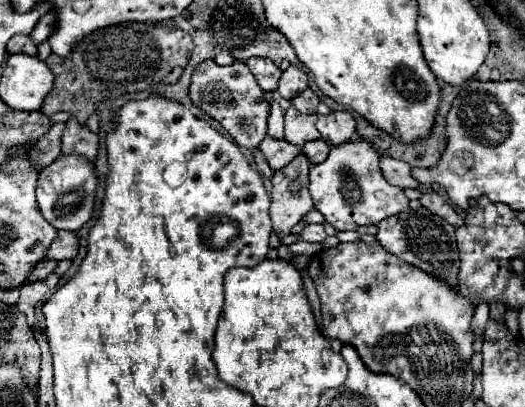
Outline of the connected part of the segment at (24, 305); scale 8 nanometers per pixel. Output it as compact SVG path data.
M51 273L45 281L33 281L33 283L23 285L17 309L27 315L27 323L29 325L35 323L35 307L37 307L37 303L59 285L59 279L61 279L61 275Z

